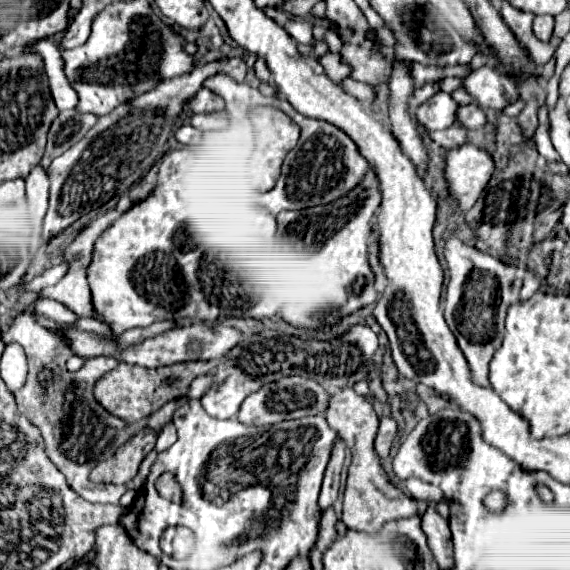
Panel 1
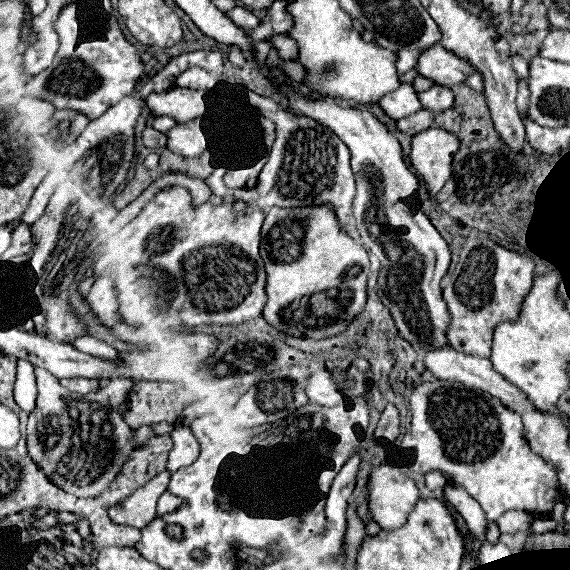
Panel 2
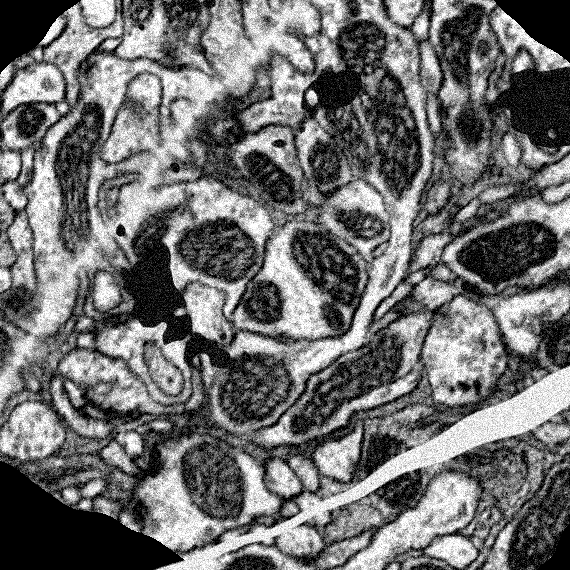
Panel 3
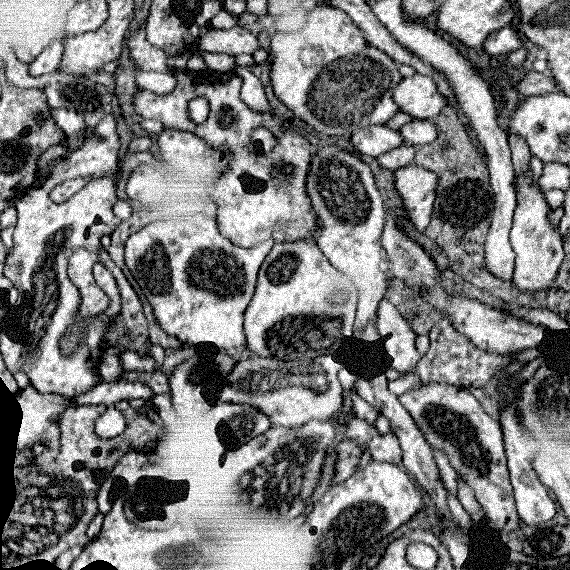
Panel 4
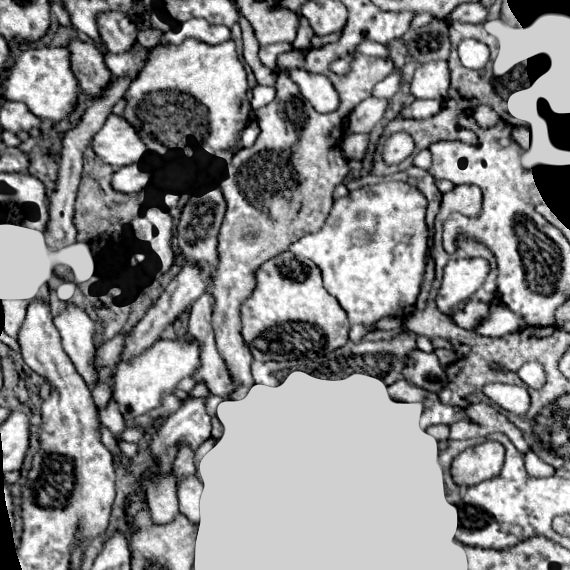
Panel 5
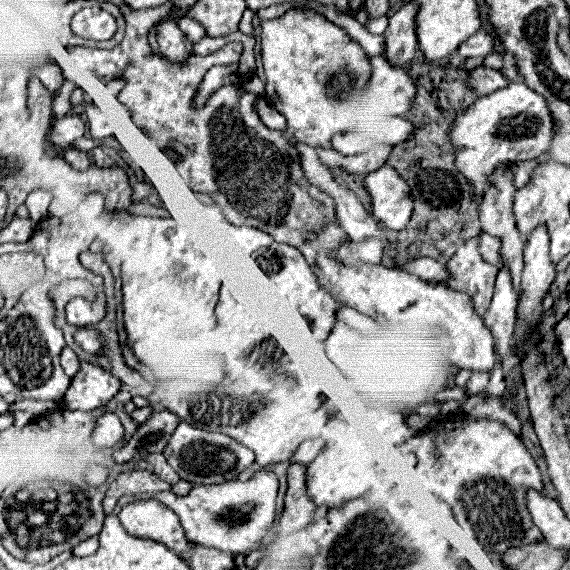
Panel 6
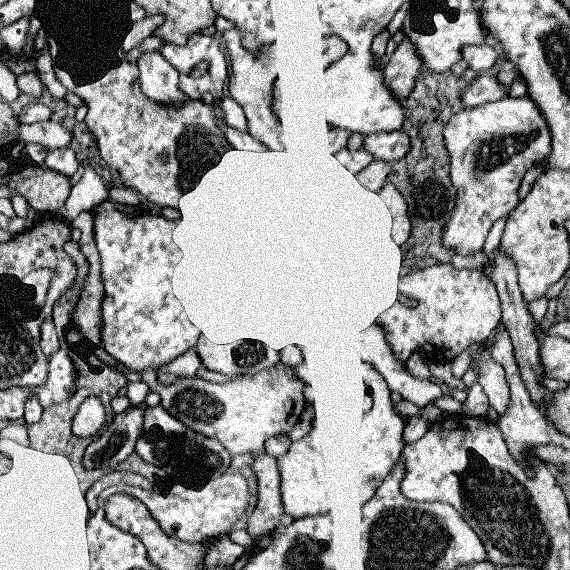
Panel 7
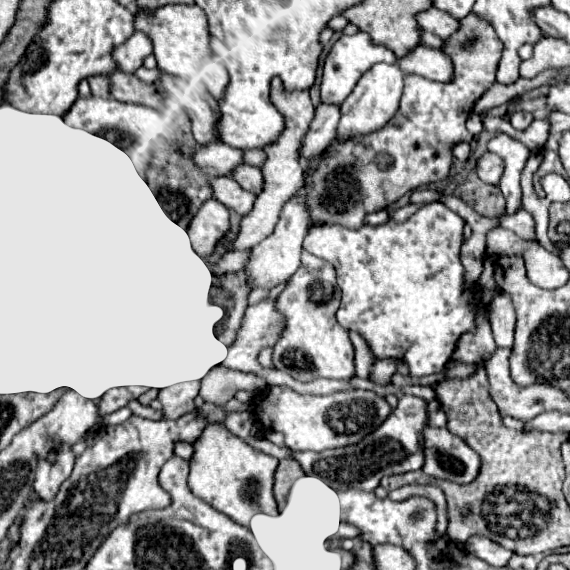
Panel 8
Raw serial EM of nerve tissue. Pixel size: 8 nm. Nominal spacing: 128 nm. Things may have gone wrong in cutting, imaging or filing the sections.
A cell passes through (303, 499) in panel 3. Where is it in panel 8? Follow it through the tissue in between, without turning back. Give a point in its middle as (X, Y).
(216, 159)

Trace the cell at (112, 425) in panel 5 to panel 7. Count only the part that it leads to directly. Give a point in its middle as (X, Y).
(477, 404)

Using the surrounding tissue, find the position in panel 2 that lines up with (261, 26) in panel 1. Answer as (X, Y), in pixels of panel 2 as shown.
(231, 22)

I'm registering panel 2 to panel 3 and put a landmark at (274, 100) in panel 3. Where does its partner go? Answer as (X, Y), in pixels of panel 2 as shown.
(197, 449)

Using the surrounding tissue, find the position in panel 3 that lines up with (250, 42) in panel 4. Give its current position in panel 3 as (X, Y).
(105, 458)

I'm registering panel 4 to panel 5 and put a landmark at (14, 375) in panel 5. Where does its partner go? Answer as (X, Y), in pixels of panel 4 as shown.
(569, 293)

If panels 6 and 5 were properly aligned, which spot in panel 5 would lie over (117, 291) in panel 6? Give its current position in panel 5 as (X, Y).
(436, 231)

